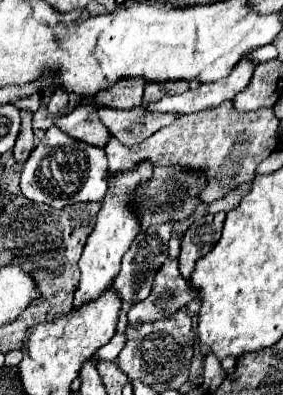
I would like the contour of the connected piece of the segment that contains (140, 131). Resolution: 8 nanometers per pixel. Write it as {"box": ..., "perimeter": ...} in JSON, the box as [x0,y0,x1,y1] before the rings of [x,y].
{"box":[97,107,177,147],"perimeter":[[[97,107],[97,115],[109,129],[109,133],[127,147],[141,143],[167,123],[173,123],[173,119],[177,117],[171,113],[147,113],[139,107],[127,111],[113,107]]]}

